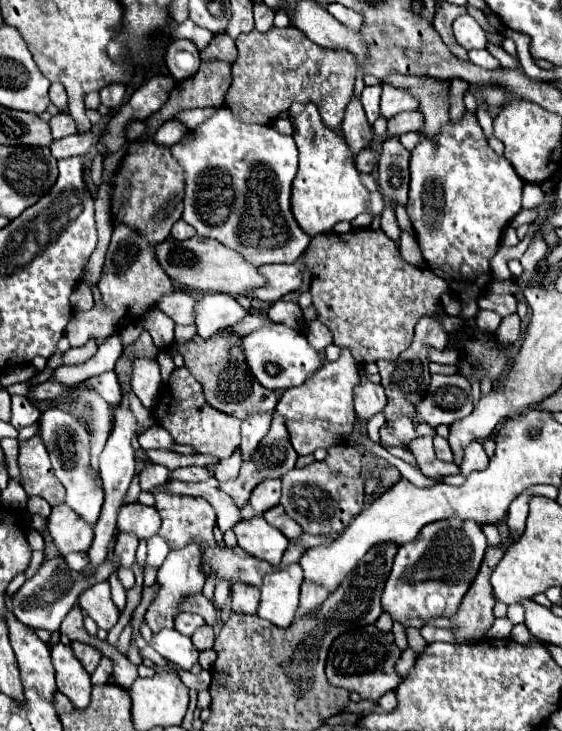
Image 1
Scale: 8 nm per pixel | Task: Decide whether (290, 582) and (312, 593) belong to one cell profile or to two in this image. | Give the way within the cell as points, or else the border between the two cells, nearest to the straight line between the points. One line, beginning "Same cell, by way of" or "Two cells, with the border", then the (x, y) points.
Two cells, with the border (296, 618), (296, 611), (298, 611), (298, 607), (300, 604), (301, 584), (303, 583), (304, 579)

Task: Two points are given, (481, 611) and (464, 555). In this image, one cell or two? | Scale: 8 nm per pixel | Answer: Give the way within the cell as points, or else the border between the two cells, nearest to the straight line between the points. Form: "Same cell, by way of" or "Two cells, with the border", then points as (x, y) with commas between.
Two cells, with the border (450, 618), (458, 612), (463, 598), (469, 591), (473, 580), (477, 577), (488, 545)

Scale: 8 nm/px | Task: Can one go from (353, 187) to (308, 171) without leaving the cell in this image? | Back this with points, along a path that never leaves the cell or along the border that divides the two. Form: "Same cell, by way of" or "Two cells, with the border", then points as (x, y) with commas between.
Same cell, by way of (329, 185)

